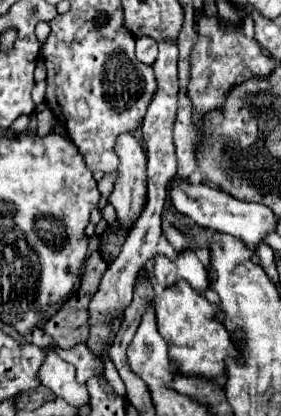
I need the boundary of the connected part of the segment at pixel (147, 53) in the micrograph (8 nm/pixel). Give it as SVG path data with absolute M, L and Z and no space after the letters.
M151 36L137 38L137 58L145 64L153 64L157 58L157 42Z

